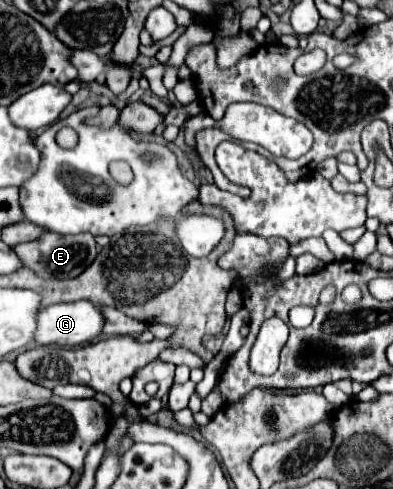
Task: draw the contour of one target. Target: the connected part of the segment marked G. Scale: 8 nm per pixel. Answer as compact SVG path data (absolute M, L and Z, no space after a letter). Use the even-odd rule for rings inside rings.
M77 300L77 302L67 302L67 304L53 304L53 306L45 306L41 308L41 312L37 312L37 336L35 336L35 344L41 346L65 346L65 348L73 348L73 346L83 346L93 342L93 338L101 336L105 318L101 314L101 310L89 302L89 300Z

